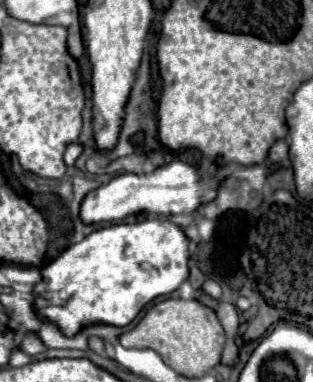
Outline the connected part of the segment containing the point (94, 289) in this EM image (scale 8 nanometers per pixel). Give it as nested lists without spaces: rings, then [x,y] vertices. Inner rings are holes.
[[[162,217],[98,229],[42,269],[44,279],[34,287],[34,307],[40,317],[56,321],[66,335],[76,335],[90,323],[124,327],[146,303],[176,291],[188,279],[188,245],[182,227]],[[50,295],[62,297],[64,305],[52,307]]]

